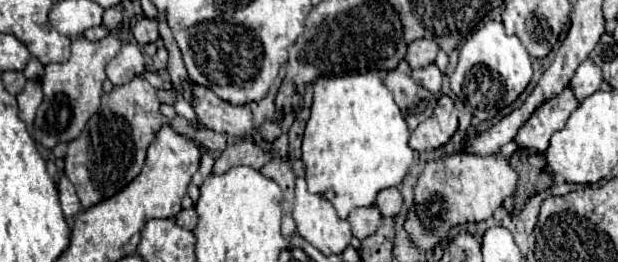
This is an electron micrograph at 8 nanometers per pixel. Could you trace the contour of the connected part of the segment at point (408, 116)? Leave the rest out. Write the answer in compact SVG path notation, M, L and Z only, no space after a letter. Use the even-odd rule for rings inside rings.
M393 69L387 73L387 77L383 79L385 87L393 93L395 103L399 105L409 129L413 131L423 119L427 119L431 115L431 111L435 109L437 99L421 85L417 85L411 77L403 75L401 71Z

